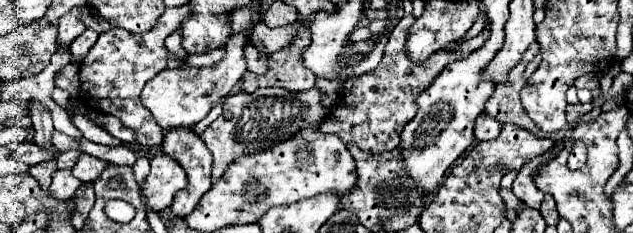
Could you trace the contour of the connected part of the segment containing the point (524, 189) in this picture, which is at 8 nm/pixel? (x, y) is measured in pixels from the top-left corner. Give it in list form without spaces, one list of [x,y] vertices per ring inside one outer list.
[[[557,147],[549,149],[547,153],[539,155],[537,159],[533,157],[533,161],[525,163],[525,165],[517,171],[517,177],[515,177],[515,183],[513,183],[513,193],[515,193],[523,203],[527,203],[527,205],[533,207],[533,209],[539,209],[539,205],[541,205],[541,201],[543,201],[543,193],[541,193],[541,189],[537,189],[537,185],[535,185],[533,179],[535,179],[535,175],[539,173],[539,167],[543,165],[543,161],[551,159],[555,153],[557,153]]]

